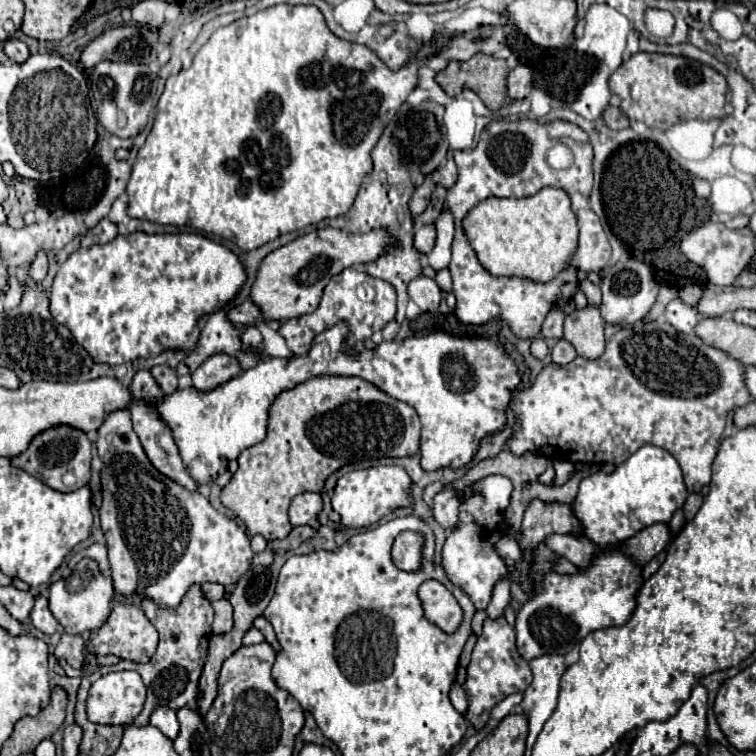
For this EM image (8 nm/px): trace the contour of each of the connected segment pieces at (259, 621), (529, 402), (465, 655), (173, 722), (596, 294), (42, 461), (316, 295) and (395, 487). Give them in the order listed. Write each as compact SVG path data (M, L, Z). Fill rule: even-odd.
M264 616L256 618L253 622L253 626L262 632L264 638L272 644L272 648L274 648L276 652L280 650L280 644L278 644L278 640L276 640L276 634L274 634L274 630L272 630L272 624L270 624Z
M656 320L656 322L648 322L648 324L642 324L640 330L638 328L622 328L618 330L610 342L606 344L606 352L596 358L596 360L584 360L582 356L576 356L570 364L566 366L560 366L560 364L546 364L540 374L536 376L536 380L532 382L530 388L516 388L512 392L512 400L510 400L510 410L516 414L518 422L520 422L520 430L514 434L514 436L508 436L506 440L506 448L520 456L524 452L534 452L534 454L540 454L540 456L546 456L550 460L568 460L568 462L574 462L574 464L614 464L614 466L620 466L630 454L634 454L642 444L656 444L656 446L662 446L666 448L680 464L682 472L684 472L684 480L686 480L686 488L690 492L700 492L706 484L710 484L710 468L712 468L712 460L716 458L716 452L718 452L718 442L720 442L720 436L724 432L724 424L726 424L726 416L732 408L736 406L744 406L752 400L752 394L748 394L748 388L744 386L744 366L730 358L726 352L722 350L716 350L712 346L706 346L696 334L682 334L678 332L674 326L670 326L666 320Z
M472 633L470 637L468 638L466 644L464 645L464 648L462 650L460 660L459 660L459 665L461 667L466 668L468 664L470 663L472 651L477 642L477 639L478 637L474 633Z
M156 708L150 718L150 724L162 730L170 740L178 736L178 718L176 718L176 712L170 708Z
M582 280L582 282L580 282L580 290L586 294L590 306L598 306L598 304L600 304L602 294L600 294L600 288L598 288L596 284L592 284L590 280Z
M52 426L36 438L32 438L26 452L10 458L12 466L28 472L30 476L42 480L46 486L58 492L74 492L90 482L90 460L92 460L92 442L86 432L72 426Z
M336 228L314 230L294 238L282 248L270 252L256 272L250 288L250 300L260 308L264 320L288 320L310 314L318 308L320 296L328 278L336 276L352 264L366 264L376 260L386 246L394 242L386 230L372 230L368 234L348 234Z
M374 466L366 470L354 470L344 474L332 494L332 508L342 516L344 526L362 528L378 522L382 516L390 514L394 508L408 506L410 500L410 476L400 466Z

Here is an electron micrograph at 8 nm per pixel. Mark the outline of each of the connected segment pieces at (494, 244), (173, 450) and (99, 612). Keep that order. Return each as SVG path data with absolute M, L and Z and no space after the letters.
M544 188L528 198L488 198L464 218L464 230L482 266L494 276L552 280L566 268L578 244L576 216L564 190Z
M138 370L134 380L132 380L132 406L130 406L134 432L138 434L142 446L144 446L144 452L148 454L148 460L154 464L154 468L158 472L162 472L164 476L172 478L174 482L178 482L180 486L184 486L188 490L196 490L196 482L192 480L192 476L188 474L188 470L182 464L182 458L180 458L178 446L174 444L172 432L170 432L168 424L160 418L160 414L156 410L156 406L162 402L162 398L164 398L164 394L162 394L160 386L156 384L156 380L152 378L150 370Z
M82 558L76 568L86 568L80 572L74 572L66 580L58 580L50 586L50 612L56 616L56 620L64 626L64 632L68 634L82 634L98 630L110 614L110 602L114 598L114 586L108 576L104 576L98 568L98 562L92 558Z

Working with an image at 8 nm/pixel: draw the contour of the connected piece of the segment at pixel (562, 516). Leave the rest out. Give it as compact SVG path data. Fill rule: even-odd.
M536 498L528 504L524 512L524 522L516 540L522 548L532 548L552 534L580 536L582 530L584 528L580 526L580 520L572 514L570 504L544 502Z

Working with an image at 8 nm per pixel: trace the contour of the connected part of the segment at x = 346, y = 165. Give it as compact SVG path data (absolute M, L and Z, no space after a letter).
M278 4L218 28L210 36L210 40L198 50L192 66L166 80L164 94L160 96L156 106L158 112L156 112L154 126L146 138L146 144L138 150L138 158L126 188L130 198L128 216L150 220L156 224L172 224L172 226L190 224L208 234L216 234L224 240L230 240L232 234L240 250L254 250L278 238L280 234L302 230L308 224L316 224L320 220L346 214L358 194L364 176L372 172L372 158L370 158L372 148L376 146L386 124L394 118L398 108L404 104L406 96L416 88L418 68L420 68L420 58L412 60L408 66L394 72L370 48L340 40L328 30L326 20L316 6Z

